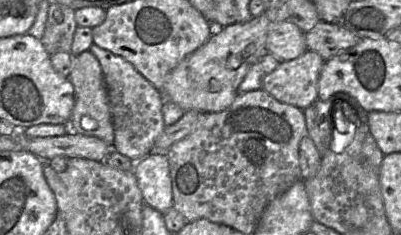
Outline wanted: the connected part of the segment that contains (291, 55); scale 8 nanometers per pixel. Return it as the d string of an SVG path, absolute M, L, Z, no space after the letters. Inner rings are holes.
M290 21L273 23L269 26L266 51L279 62L296 59L307 51L305 33Z

